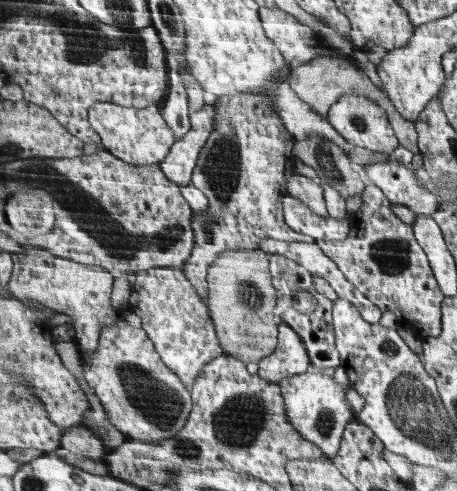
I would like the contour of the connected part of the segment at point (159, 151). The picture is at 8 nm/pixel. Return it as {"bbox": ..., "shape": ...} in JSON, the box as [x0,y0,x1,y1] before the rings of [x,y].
{"bbox":[90,102,176,165],"shape":[[[98,102],[90,109],[90,124],[101,136],[104,149],[133,165],[160,164],[176,142],[174,130],[167,124],[160,107],[137,109],[111,102]]]}

